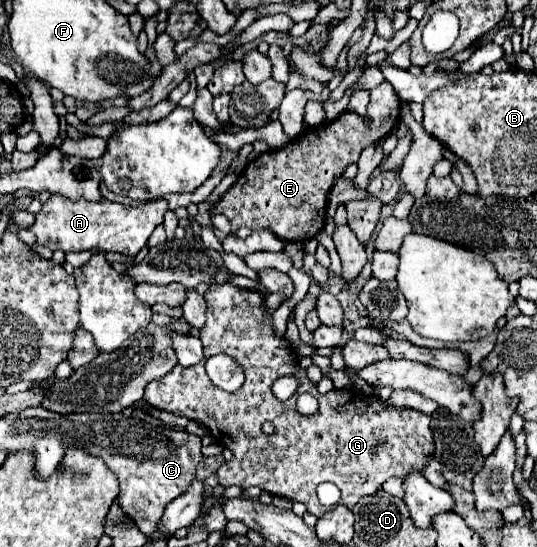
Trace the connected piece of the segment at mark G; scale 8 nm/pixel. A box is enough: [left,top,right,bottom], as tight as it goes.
[144,282,434,518]

